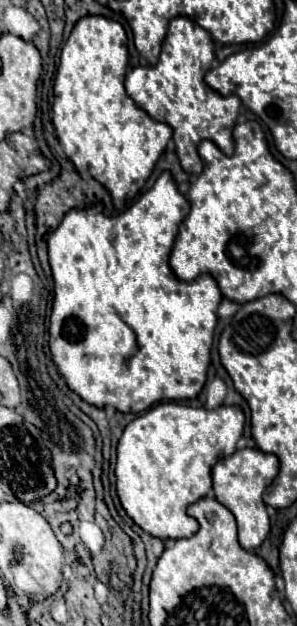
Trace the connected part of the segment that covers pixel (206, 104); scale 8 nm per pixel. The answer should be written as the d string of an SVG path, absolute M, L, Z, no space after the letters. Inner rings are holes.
M174 17L162 45L160 59L154 67L136 67L126 73L126 91L150 117L168 123L174 129L176 153L186 173L200 175L202 161L198 145L204 139L214 141L226 155L234 155L232 129L238 119L238 95L222 97L206 85L204 75L214 61L214 39L190 17ZM164 109L164 113L160 111ZM162 113L162 115L160 115Z

